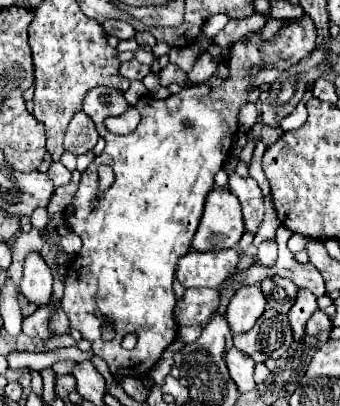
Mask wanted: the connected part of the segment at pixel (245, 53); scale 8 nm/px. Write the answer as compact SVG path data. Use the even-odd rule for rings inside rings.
M302 16L300 20L294 20L294 22L290 22L290 24L286 26L286 28L282 28L282 30L280 30L280 34L278 34L278 36L276 36L274 40L270 40L270 42L262 42L262 40L258 38L258 32L252 32L252 34L248 34L248 36L246 36L246 40L242 40L242 42L236 42L236 44L234 44L234 46L230 48L230 58L228 58L230 78L228 78L228 80L220 80L218 76L212 76L212 78L210 78L208 82L204 82L204 84L200 84L200 86L190 86L188 90L182 90L180 94L174 94L174 96L170 96L170 98L166 98L166 100L154 100L154 98L146 98L146 96L144 96L144 98L140 98L140 100L138 100L138 104L136 104L136 108L138 108L138 112L140 112L142 120L140 120L138 128L136 128L134 132L130 132L128 136L118 136L118 134L112 134L112 132L108 132L108 130L104 128L104 124L102 124L102 122L104 122L104 120L106 120L108 116L120 116L120 114L124 114L124 112L128 110L128 104L126 104L124 96L122 96L122 94L114 94L114 92L110 94L110 92L104 92L104 90L100 90L100 88L96 88L96 90L90 90L90 92L86 94L86 98L84 98L84 112L86 112L86 114L88 114L88 116L92 118L92 122L96 124L96 130L98 130L98 134L100 134L100 136L102 136L102 138L106 140L106 148L104 148L104 152L102 152L100 156L96 156L96 158L92 160L92 164L90 164L90 166L88 166L88 168L86 168L86 170L82 172L82 180L80 180L80 188L78 188L78 194L76 194L76 198L74 198L74 200L70 202L70 206L68 206L68 208L66 208L66 212L64 212L64 220L66 220L66 224L70 224L72 232L74 232L74 234L78 234L78 236L80 236L80 240L82 240L82 250L78 252L78 256L74 256L72 264L68 266L68 272L66 272L66 290L64 290L64 298L62 298L62 302L60 302L60 304L62 304L62 310L66 312L66 316L68 316L68 320L70 320L70 326L72 326L72 328L76 328L76 330L78 330L78 332L82 334L82 338L84 338L84 340L90 340L90 342L92 342L92 352L94 352L94 354L98 354L100 358L104 358L104 362L108 364L108 368L110 368L110 372L112 372L112 378L114 378L114 382L116 382L116 384L120 384L124 376L140 376L140 374L144 374L144 372L152 370L152 368L154 368L154 364L158 362L158 358L162 356L162 352L164 352L164 350L166 350L166 348L168 348L168 346L170 346L170 344L172 344L172 342L176 340L176 332L178 332L178 326L176 326L176 322L174 322L174 302L176 302L176 298L174 298L174 290L172 290L172 280L174 280L174 268L176 268L176 262L178 262L178 260L180 260L180 258L182 258L184 254L188 254L188 252L192 250L192 248L190 248L190 244L192 244L194 232L196 232L196 228L198 228L198 222L200 222L200 218L202 218L202 208L204 208L204 200L206 200L208 192L210 192L210 190L212 190L212 186L214 186L214 174L216 174L216 172L218 172L218 170L220 170L220 168L224 166L224 162L226 162L226 158L228 158L228 152L230 152L230 146L232 146L232 138L234 138L234 134L236 134L236 130L238 130L238 110L240 110L240 106L244 106L244 104L246 104L246 90L250 90L250 86L260 86L260 84L266 84L266 82L268 82L268 84L272 84L272 82L274 82L274 80L278 78L278 74L282 74L282 72L284 72L284 70L286 70L288 66L292 66L292 64L296 64L296 62L298 62L300 58L304 58L304 54L312 52L312 50L314 50L314 42L316 42L316 30L314 30L314 28L316 28L316 26L314 26L314 22L310 20L310 16ZM250 66L262 66L264 70L256 72L256 76L248 76L248 70L250 70ZM102 92L104 92L104 94L108 96L108 106L106 106L106 104L102 106L102 102L100 102L100 94L102 94ZM184 120L190 120L190 128L186 128L186 126L184 126ZM100 164L110 164L110 166L114 168L114 172L116 172L116 180L114 180L114 184L110 186L110 190L108 190L108 192L106 192L106 194L104 194L104 196L102 196L102 198L98 200L96 208L92 208L92 200L94 200L94 196L96 196L96 188L98 188L98 174L96 174L96 170L98 170L98 166L100 166ZM106 322L110 322L110 324L114 326L114 338L112 338L110 342L102 340L102 326L104 326ZM126 334L136 334L138 342L136 342L134 350L124 350L124 348L120 346L120 342L122 342L122 338L124 338Z

